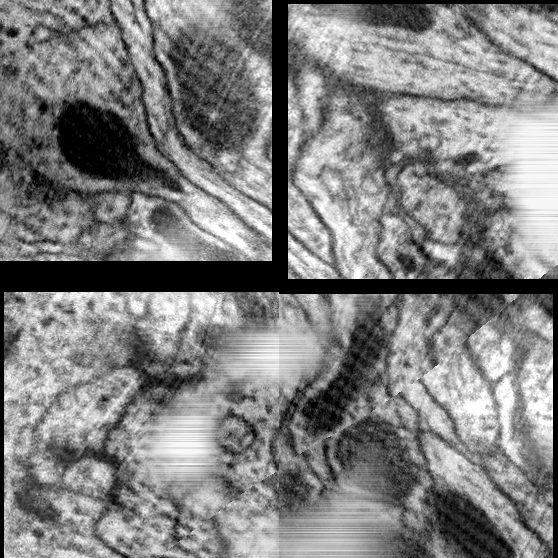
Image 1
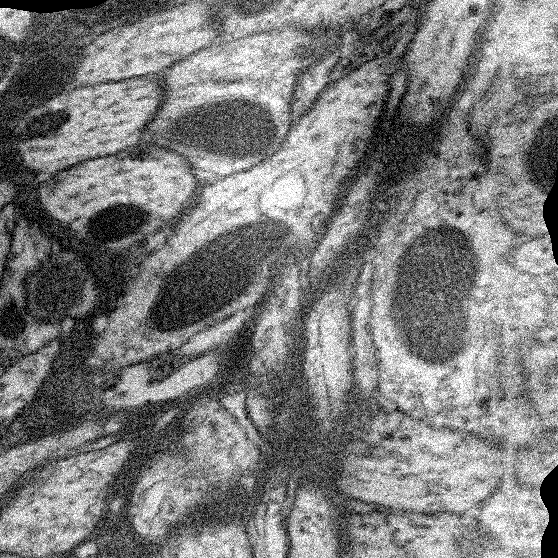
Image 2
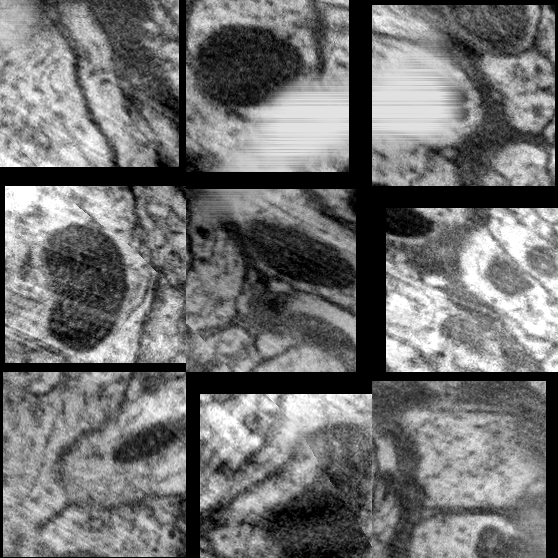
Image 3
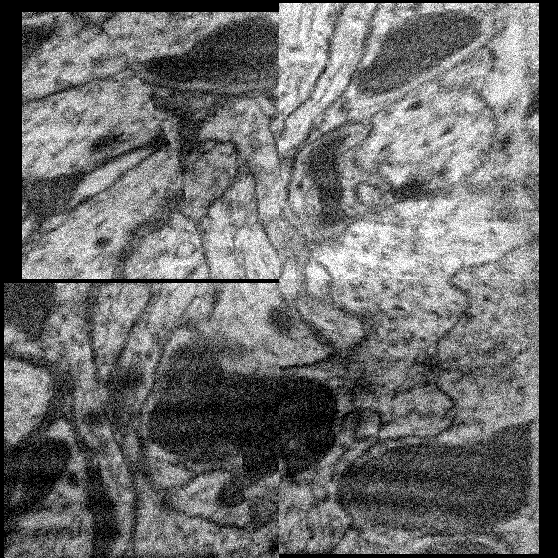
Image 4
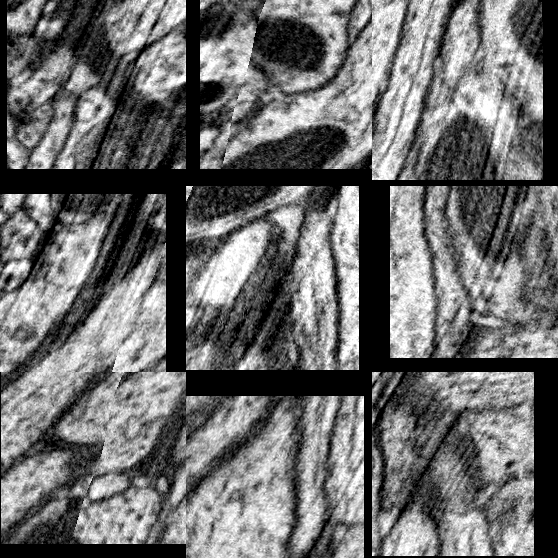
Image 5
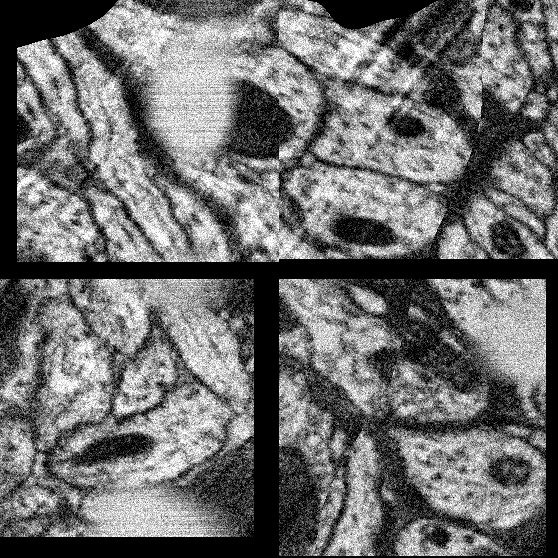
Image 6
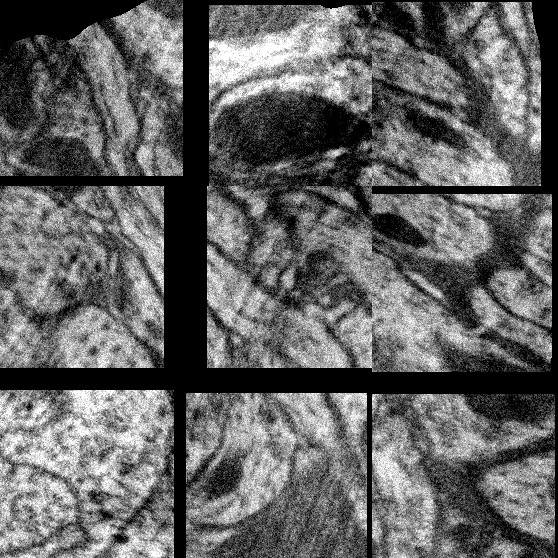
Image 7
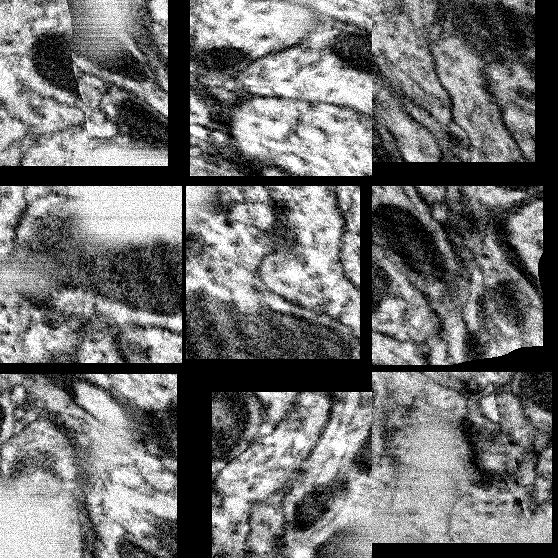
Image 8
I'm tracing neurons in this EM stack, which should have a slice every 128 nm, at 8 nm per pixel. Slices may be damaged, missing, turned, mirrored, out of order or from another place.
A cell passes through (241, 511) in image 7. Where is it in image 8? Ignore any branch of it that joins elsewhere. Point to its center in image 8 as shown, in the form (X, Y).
(335, 541)

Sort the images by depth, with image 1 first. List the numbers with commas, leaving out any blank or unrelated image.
1, 8, 4, 7, 6, 3, 2, 5

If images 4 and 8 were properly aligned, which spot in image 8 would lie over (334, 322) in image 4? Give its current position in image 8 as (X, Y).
(218, 556)

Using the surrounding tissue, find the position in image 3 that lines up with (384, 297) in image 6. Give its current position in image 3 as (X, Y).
(460, 269)

